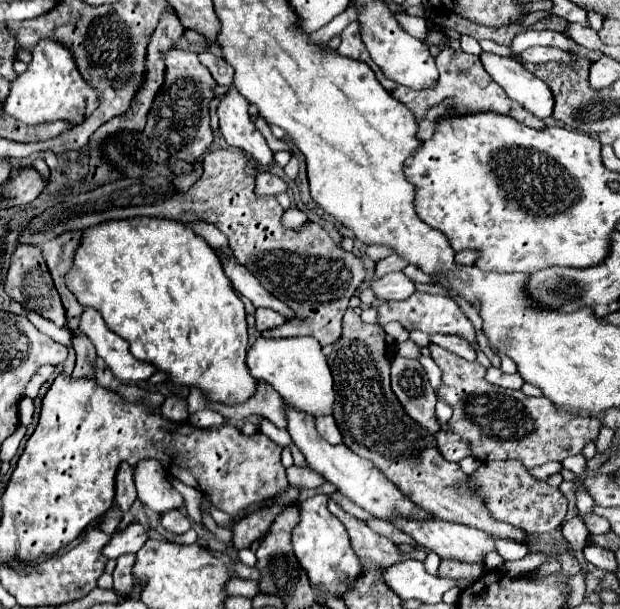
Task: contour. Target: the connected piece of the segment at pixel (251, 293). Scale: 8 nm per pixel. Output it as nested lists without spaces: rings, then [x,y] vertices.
[[[223,251],[223,255],[219,255],[219,257],[223,259],[223,269],[225,269],[227,277],[231,279],[235,291],[239,291],[243,297],[247,297],[255,307],[269,307],[269,309],[281,313],[285,319],[293,319],[293,311],[283,301],[273,297],[269,291],[265,291],[261,287],[261,283],[249,271],[245,271],[245,267],[237,265],[237,257],[233,257],[233,253]]]

